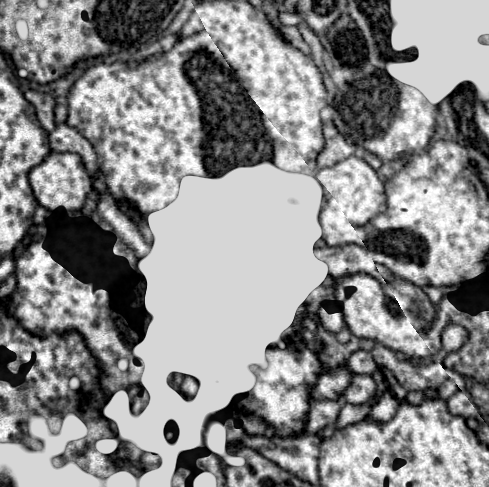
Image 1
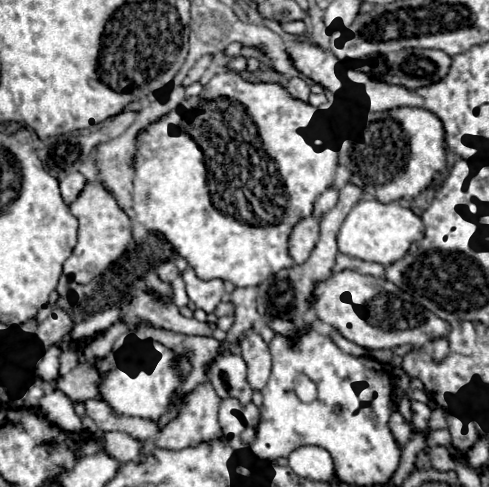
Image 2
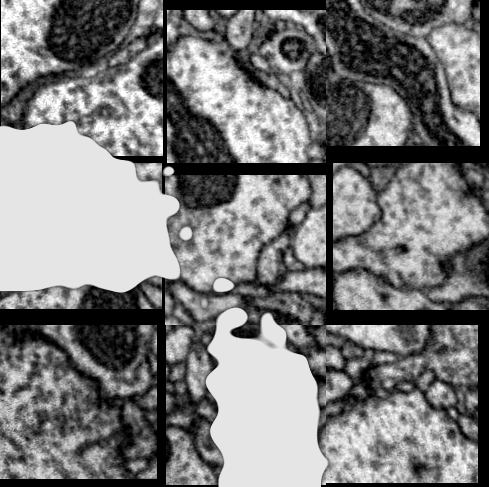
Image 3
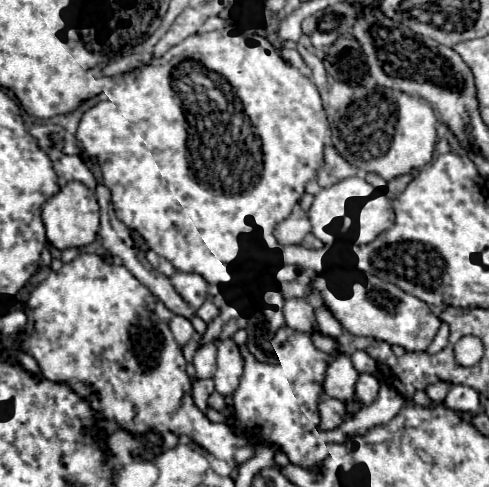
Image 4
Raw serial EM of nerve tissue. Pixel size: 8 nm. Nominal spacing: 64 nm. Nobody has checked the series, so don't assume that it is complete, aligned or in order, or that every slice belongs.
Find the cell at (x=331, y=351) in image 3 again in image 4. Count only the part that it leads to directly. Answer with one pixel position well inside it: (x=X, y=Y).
(x=363, y=362)

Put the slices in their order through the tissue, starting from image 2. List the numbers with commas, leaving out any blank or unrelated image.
2, 4, 1, 3

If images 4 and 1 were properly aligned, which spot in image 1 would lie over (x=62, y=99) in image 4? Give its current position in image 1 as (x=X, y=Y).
(x=62, y=67)

